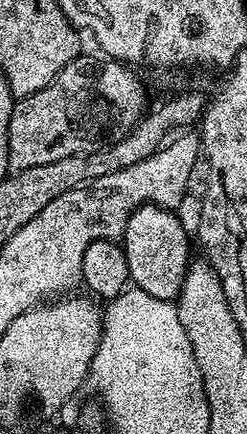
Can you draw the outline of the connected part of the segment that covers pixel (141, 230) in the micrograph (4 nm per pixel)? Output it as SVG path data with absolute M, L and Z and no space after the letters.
M144 204L131 214L123 237L132 287L172 302L181 292L183 278L189 273L191 263L189 236L177 215L176 211L160 208L158 204Z

